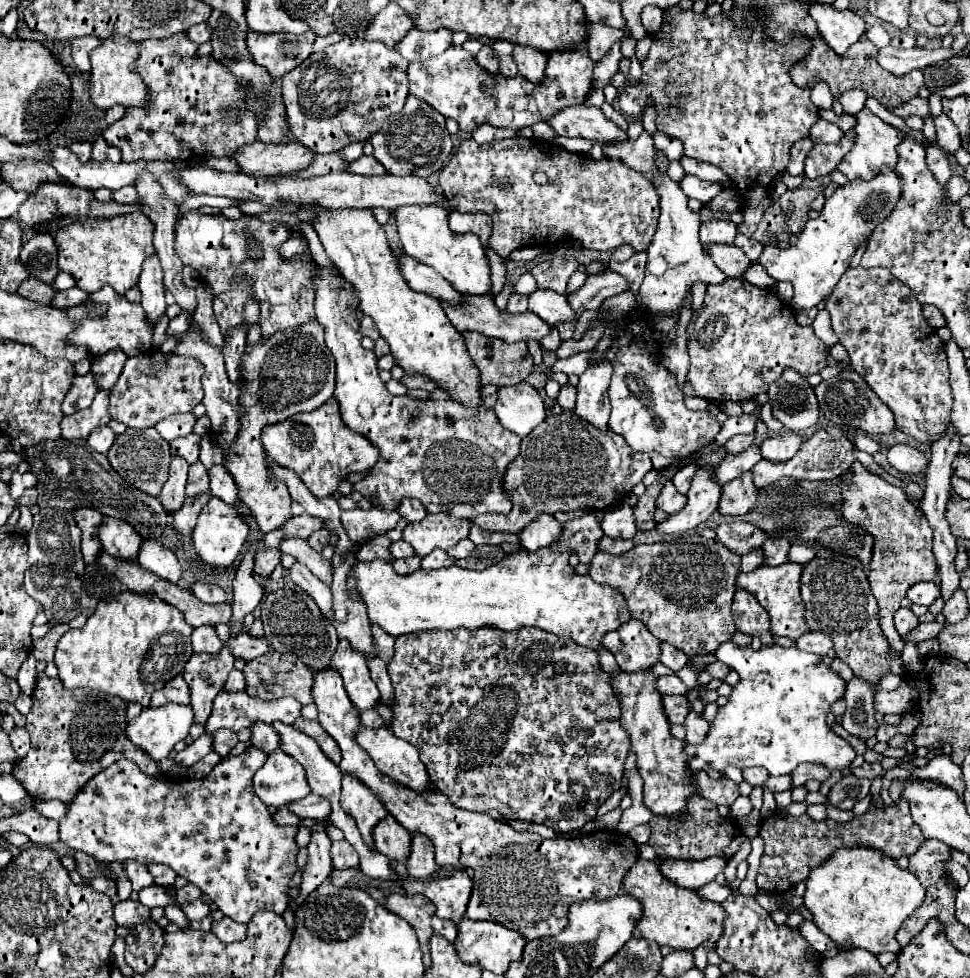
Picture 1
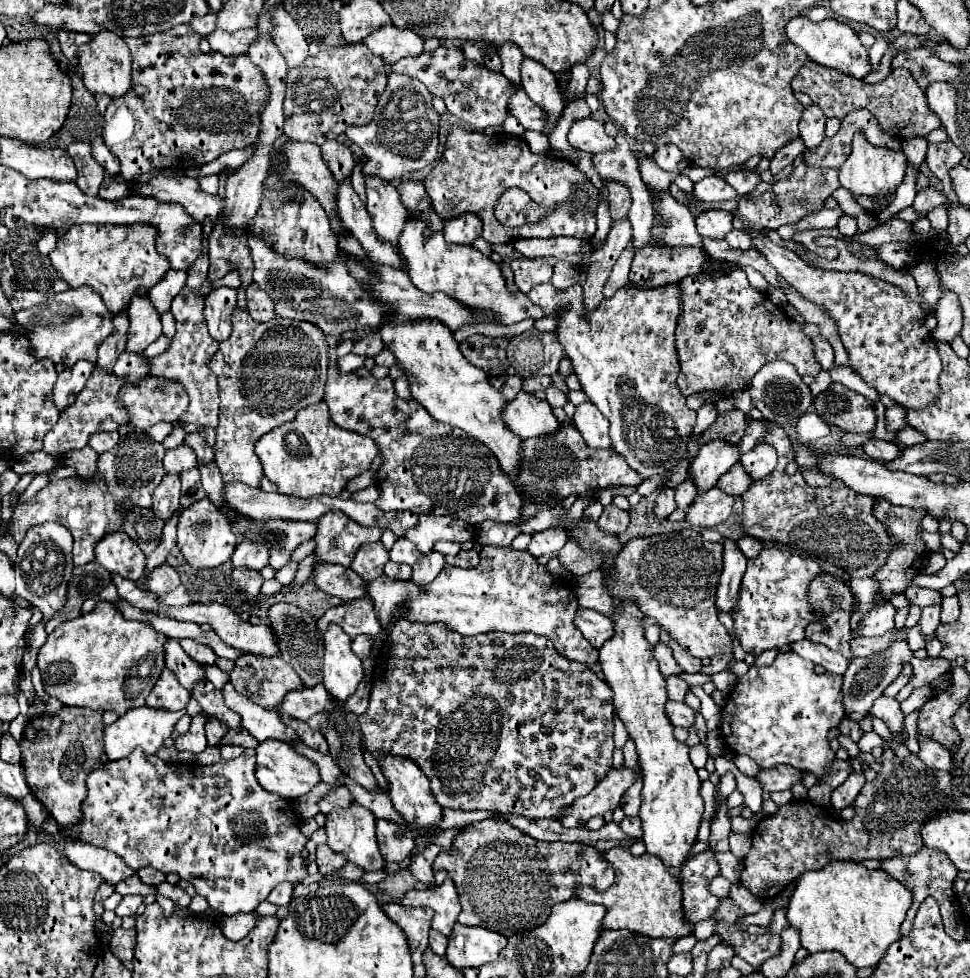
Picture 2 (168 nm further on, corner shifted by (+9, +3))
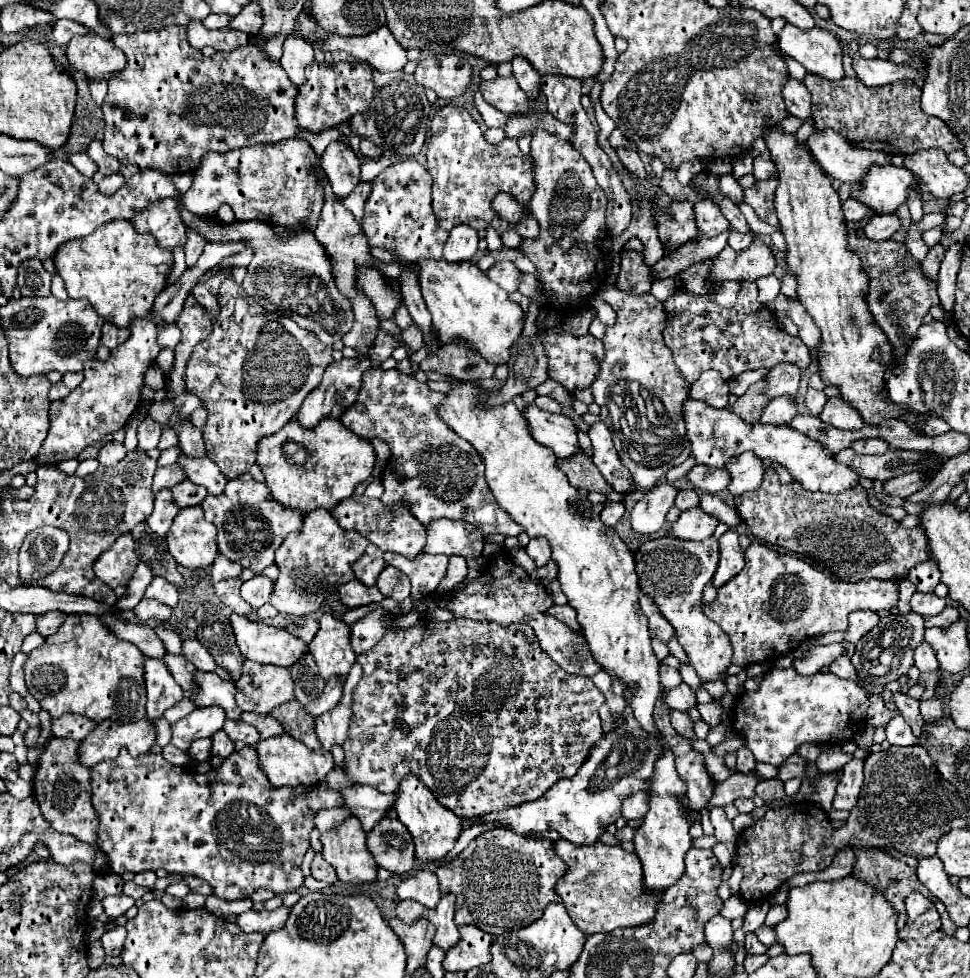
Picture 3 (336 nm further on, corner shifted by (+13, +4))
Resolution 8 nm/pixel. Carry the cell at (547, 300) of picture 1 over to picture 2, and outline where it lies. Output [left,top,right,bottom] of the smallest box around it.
[527,284,695,480]

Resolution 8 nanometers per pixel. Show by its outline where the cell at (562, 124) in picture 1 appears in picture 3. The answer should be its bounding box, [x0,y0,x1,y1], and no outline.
[481,77,529,115]

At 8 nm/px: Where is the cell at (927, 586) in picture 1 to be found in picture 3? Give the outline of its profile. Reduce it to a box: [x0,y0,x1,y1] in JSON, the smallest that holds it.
[911,591,947,617]

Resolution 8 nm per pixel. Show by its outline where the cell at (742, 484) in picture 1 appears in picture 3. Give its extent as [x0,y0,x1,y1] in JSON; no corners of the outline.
[669,507,719,541]

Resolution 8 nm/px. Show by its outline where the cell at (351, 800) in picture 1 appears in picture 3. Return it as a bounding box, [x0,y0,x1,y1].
[321,817,377,883]

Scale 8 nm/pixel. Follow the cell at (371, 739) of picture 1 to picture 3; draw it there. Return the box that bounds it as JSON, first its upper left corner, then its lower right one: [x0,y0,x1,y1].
[393,775,463,861]

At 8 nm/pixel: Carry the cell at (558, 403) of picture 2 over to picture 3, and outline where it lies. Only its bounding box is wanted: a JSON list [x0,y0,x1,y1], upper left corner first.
[535,397,561,413]

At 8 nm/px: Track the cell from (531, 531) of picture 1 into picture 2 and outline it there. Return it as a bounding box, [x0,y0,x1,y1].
[529,528,565,558]

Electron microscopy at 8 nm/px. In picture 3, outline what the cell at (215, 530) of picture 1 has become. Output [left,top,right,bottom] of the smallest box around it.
[165,505,217,569]

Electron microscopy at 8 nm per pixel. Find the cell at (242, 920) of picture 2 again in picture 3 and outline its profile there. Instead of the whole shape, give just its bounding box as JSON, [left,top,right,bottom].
[235,905,289,935]

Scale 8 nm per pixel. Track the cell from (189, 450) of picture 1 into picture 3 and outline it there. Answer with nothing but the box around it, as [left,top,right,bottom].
[153,463,185,491]

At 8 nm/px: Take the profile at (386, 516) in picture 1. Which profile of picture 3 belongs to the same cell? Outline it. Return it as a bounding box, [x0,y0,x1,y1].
[271,509,369,615]

